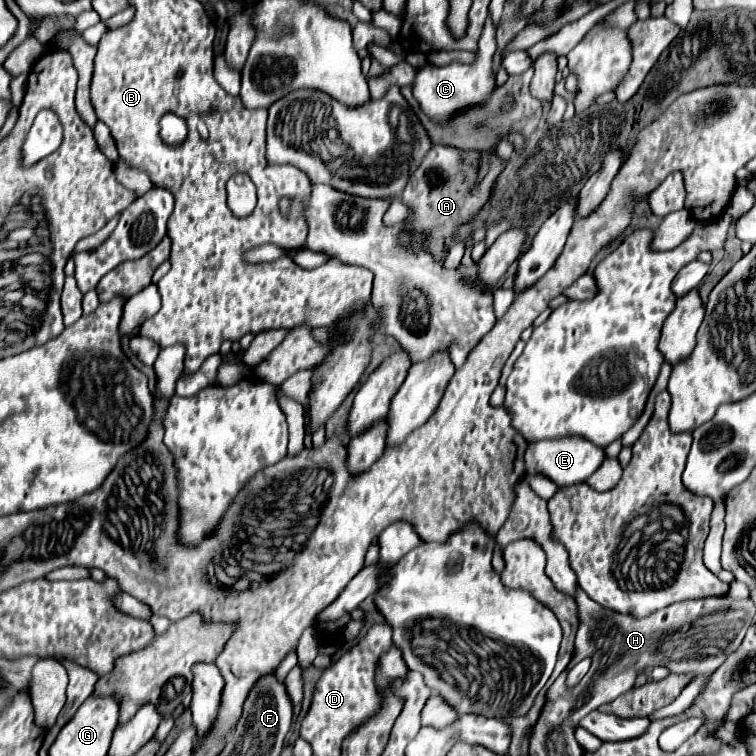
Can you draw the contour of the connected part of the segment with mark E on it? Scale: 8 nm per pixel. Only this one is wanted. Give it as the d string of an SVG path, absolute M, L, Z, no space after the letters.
M556 438L556 440L532 442L524 458L526 458L526 474L540 472L558 486L570 486L590 478L602 466L602 462L606 460L606 454L604 454L604 448L592 446L592 442L588 442L586 438Z

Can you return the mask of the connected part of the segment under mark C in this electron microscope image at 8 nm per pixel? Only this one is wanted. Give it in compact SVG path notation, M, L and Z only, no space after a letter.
M488 16L486 28L480 36L478 42L478 58L472 64L460 64L452 62L446 66L422 66L418 70L418 76L412 84L414 98L420 102L422 110L440 122L446 122L450 116L454 116L458 110L472 106L472 104L482 104L486 96L494 88L494 74L492 74L492 54L496 50L496 28L492 26L492 20Z

